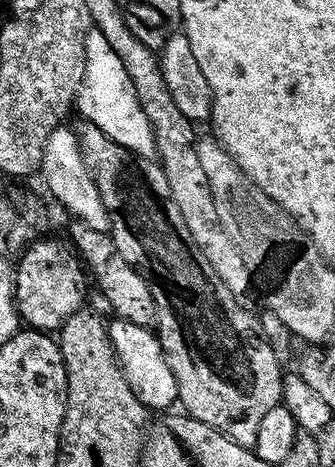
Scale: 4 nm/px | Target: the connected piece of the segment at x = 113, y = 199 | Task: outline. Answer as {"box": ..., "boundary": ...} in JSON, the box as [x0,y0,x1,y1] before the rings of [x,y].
{"box":[75,121,282,449],"boundary":[[[87,121],[81,122],[81,127],[75,128],[78,137],[78,145],[82,151],[82,161],[86,161],[86,169],[90,169],[90,177],[94,177],[94,185],[98,185],[98,193],[102,193],[102,205],[106,205],[108,210],[108,231],[112,236],[114,245],[118,245],[118,253],[122,257],[126,257],[126,261],[130,266],[136,268],[144,280],[150,284],[150,293],[154,293],[154,305],[156,306],[155,326],[158,328],[160,344],[166,353],[166,361],[170,361],[170,369],[174,373],[174,381],[178,381],[178,403],[184,406],[189,416],[198,421],[202,421],[206,425],[210,425],[214,430],[220,431],[226,437],[230,437],[230,441],[234,441],[238,445],[252,449],[256,445],[256,430],[258,425],[262,425],[262,417],[266,417],[266,413],[270,413],[270,409],[281,406],[280,397],[282,378],[282,370],[280,371],[280,359],[276,356],[274,348],[268,344],[268,339],[264,335],[260,335],[260,323],[244,308],[245,304],[241,300],[234,297],[234,293],[230,293],[230,289],[226,289],[226,285],[222,285],[222,280],[218,278],[218,273],[214,273],[214,268],[208,264],[206,257],[202,257],[202,252],[198,250],[198,245],[194,245],[194,240],[190,238],[190,232],[186,229],[186,224],[182,221],[182,213],[178,213],[178,205],[174,205],[174,201],[170,197],[170,185],[166,185],[166,177],[164,171],[160,168],[159,162],[153,161],[148,157],[140,157],[133,155],[130,149],[126,149],[122,145],[115,143],[110,137],[106,137],[106,133],[102,133],[100,129],[93,123]]]}

